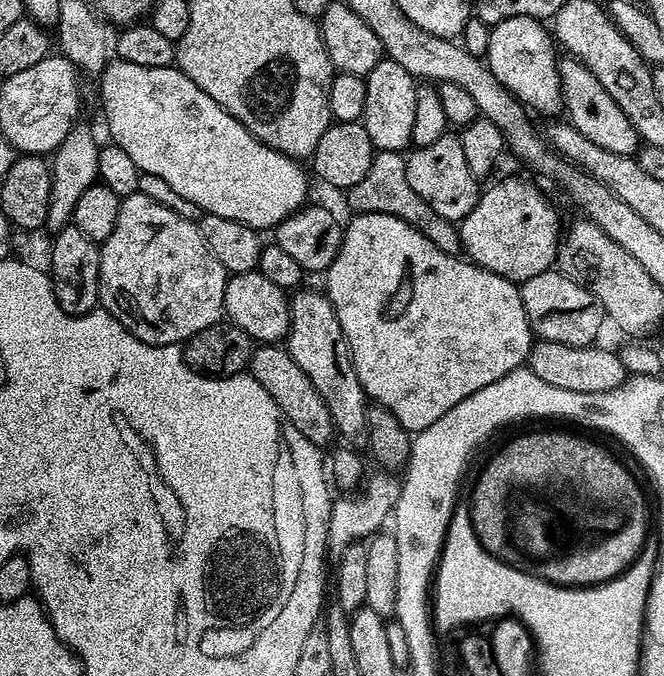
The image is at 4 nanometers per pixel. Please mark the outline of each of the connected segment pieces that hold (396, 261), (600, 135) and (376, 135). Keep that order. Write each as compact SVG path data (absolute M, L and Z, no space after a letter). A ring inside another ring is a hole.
M361 212L351 217L353 220L346 224L340 238L340 249L334 258L334 262L326 273L328 288L326 295L328 301L334 306L338 322L342 326L342 334L348 343L348 349L354 362L354 370L358 374L358 382L362 382L364 394L369 401L375 402L379 407L390 410L398 422L410 434L415 434L426 426L434 426L450 406L458 406L462 398L470 398L474 390L482 390L482 386L490 386L490 382L498 382L507 372L514 372L528 359L528 352L534 343L534 333L528 324L526 310L522 306L519 287L513 281L504 276L494 274L485 268L479 268L476 264L464 258L447 256L430 238L426 238L412 224L402 222L402 218L394 218L390 214L370 214Z
M565 55L559 65L564 95L563 111L568 112L567 119L578 130L578 134L586 134L594 146L602 146L602 150L610 150L610 154L632 156L641 147L642 141L626 114L622 114L622 106L618 106L618 102L606 94L602 82L598 82L598 78L594 78L594 74L590 74L590 70L586 70L583 62L575 56Z
M381 58L378 66L374 66L374 70L368 72L366 110L362 123L366 134L370 134L373 149L381 152L403 153L412 144L417 87L418 80L407 73L398 62L389 58Z

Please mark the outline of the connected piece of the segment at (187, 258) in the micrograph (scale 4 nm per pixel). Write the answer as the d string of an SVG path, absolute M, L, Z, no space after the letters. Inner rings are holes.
M138 191L121 199L120 209L118 210L118 222L114 224L114 230L110 234L110 238L103 240L99 245L99 249L99 307L109 312L114 318L118 318L118 322L122 322L122 326L126 331L130 334L134 334L142 342L146 342L147 344L183 345L194 334L198 334L198 330L206 330L206 326L214 326L225 319L224 299L226 298L226 286L228 285L230 274L224 269L222 262L218 262L218 258L214 258L214 254L210 254L210 246L206 246L206 238L202 238L200 225L197 221L182 218L182 214L174 214L174 210L166 210L166 206L158 206L158 202L154 202L154 198L146 198L146 194L142 194Z

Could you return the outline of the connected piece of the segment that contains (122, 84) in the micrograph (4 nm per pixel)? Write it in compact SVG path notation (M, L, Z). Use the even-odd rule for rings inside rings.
M116 58L106 65L103 72L99 73L98 80L100 80L100 96L104 99L104 116L108 119L108 132L112 135L109 136L111 143L126 150L126 154L130 154L134 166L138 166L141 173L154 174L154 178L162 178L162 182L169 184L176 193L182 194L182 198L194 202L194 206L198 206L201 213L230 218L234 222L242 222L257 230L265 230L264 228L272 230L286 217L294 215L305 207L307 200L304 199L308 196L308 180L304 177L303 170L296 165L299 163L293 157L283 156L278 150L274 150L261 140L252 137L229 112L222 110L222 106L218 106L218 102L214 102L214 98L210 98L210 94L206 94L201 88L194 86L194 82L190 82L190 78L186 78L186 74L181 72L179 67L147 68L146 66L134 66L134 62Z

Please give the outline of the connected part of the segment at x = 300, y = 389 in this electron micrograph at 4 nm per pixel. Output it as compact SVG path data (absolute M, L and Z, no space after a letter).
M265 343L253 347L250 375L259 382L262 390L266 390L266 394L270 394L270 398L274 398L274 402L282 410L284 419L293 424L296 431L303 434L311 444L325 446L324 444L333 443L331 440L332 436L334 437L334 425L330 410L326 402L322 402L318 390L314 390L314 382L310 382L302 366L294 362L287 347Z

